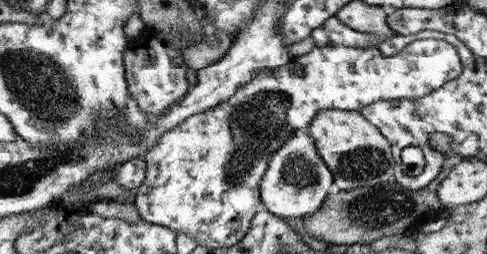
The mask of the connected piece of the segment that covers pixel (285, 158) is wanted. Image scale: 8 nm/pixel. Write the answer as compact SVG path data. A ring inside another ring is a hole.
M308 129L295 130L294 135L269 157L269 166L261 179L264 209L281 218L304 217L320 209L334 181L333 172L321 158L316 141Z

